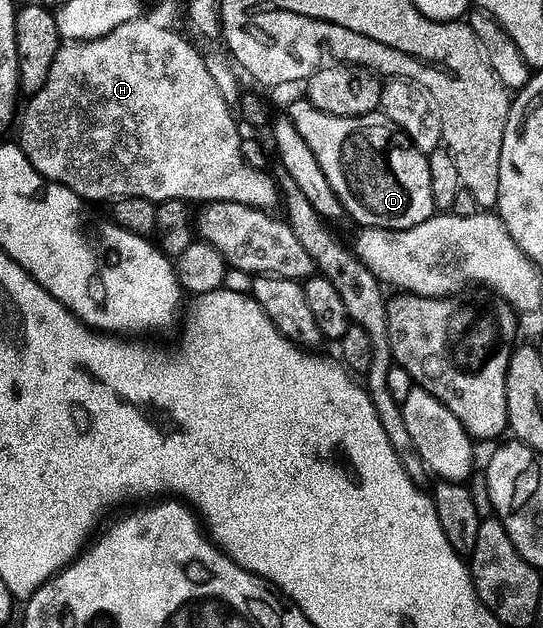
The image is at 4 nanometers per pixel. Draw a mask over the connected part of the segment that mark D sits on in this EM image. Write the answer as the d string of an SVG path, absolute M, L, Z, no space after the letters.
M291 102L288 118L294 123L316 155L320 169L343 203L347 216L360 223L363 228L378 227L381 230L410 230L422 225L436 214L432 191L426 191L426 168L429 167L428 155L421 152L417 145L408 140L408 175L398 175L400 181L382 181L376 187L376 131L378 113L345 119L320 113L309 103Z

